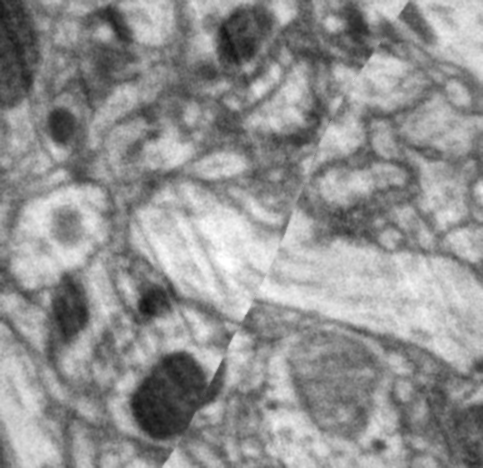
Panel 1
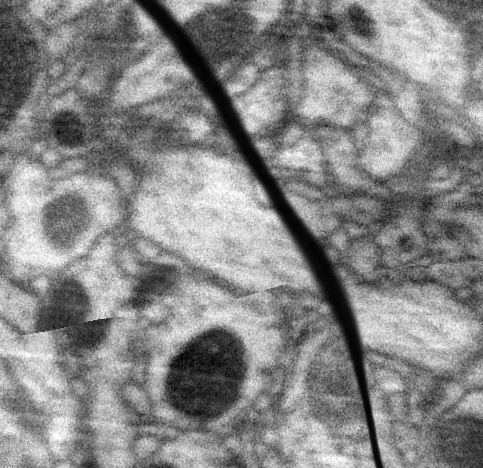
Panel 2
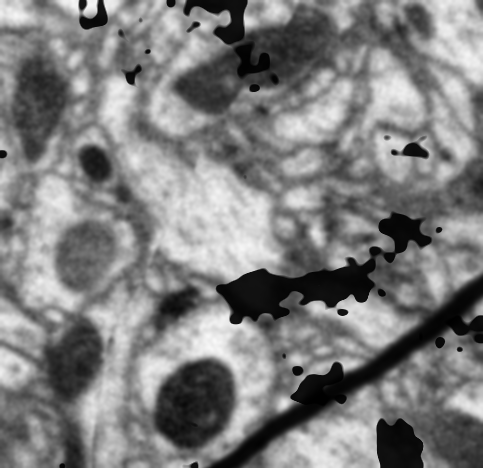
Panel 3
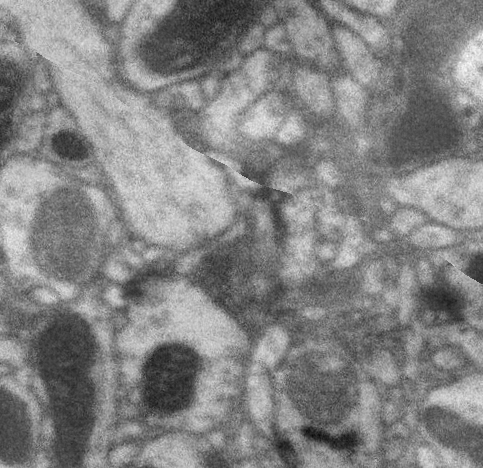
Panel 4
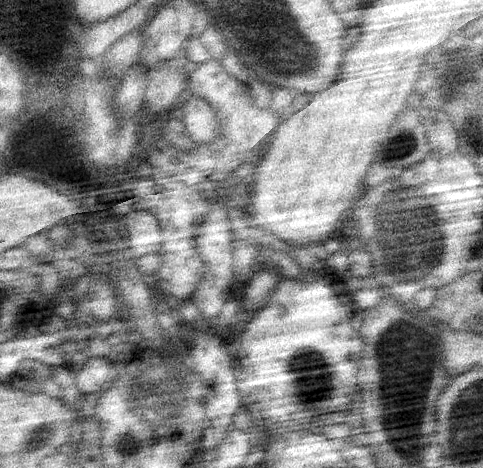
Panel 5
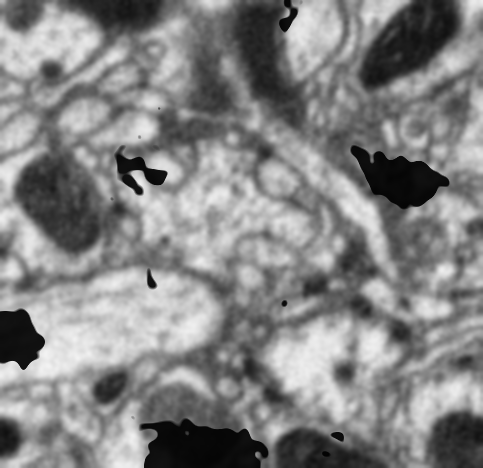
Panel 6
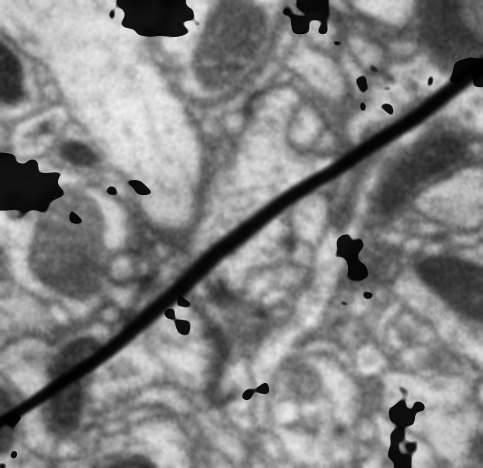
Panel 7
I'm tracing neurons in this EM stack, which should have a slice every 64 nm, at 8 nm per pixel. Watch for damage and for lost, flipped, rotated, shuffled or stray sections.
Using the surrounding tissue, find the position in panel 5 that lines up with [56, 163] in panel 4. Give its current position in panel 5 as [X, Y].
[412, 162]

